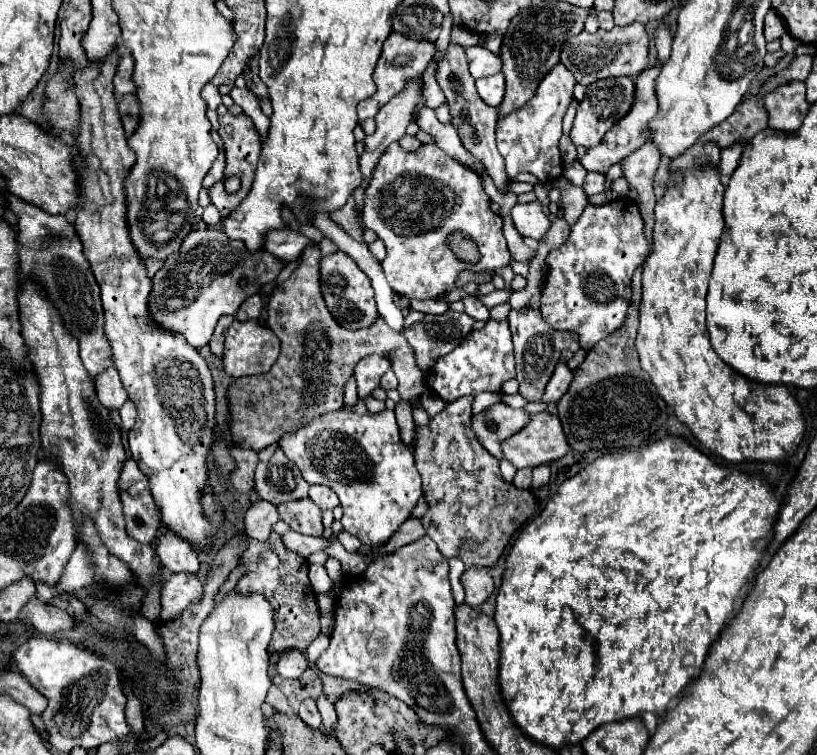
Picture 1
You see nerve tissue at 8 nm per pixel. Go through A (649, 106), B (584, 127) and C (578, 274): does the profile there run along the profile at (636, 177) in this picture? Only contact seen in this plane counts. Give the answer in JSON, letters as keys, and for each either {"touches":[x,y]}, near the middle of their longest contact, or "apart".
{"A":{"touches":[633,152]},"B":"apart","C":{"touches":[641,215]}}

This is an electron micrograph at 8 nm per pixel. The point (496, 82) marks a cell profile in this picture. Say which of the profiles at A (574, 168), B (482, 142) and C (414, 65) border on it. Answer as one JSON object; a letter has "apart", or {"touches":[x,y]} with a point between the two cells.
{"A":"apart","B":{"touches":[481,98]},"C":"apart"}

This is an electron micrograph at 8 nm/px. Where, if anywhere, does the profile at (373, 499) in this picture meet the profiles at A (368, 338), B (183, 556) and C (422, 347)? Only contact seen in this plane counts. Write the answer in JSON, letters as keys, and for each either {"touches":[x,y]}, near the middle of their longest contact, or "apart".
{"A":{"touches":[308,424]},"B":"apart","C":"apart"}

